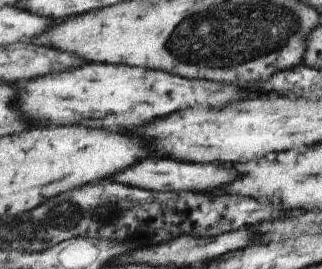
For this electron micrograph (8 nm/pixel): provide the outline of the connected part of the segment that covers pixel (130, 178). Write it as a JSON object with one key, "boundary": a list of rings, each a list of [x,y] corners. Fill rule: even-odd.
{"boundary":[[[152,156],[140,160],[138,164],[126,168],[114,176],[114,182],[118,182],[118,184],[128,184],[128,186],[158,190],[158,192],[168,192],[168,190],[172,190],[172,192],[180,192],[180,190],[206,192],[206,190],[226,186],[226,184],[230,184],[230,180],[234,180],[234,174],[230,174],[230,170],[220,164],[190,164],[190,162],[172,160],[172,158],[152,158]]]}

